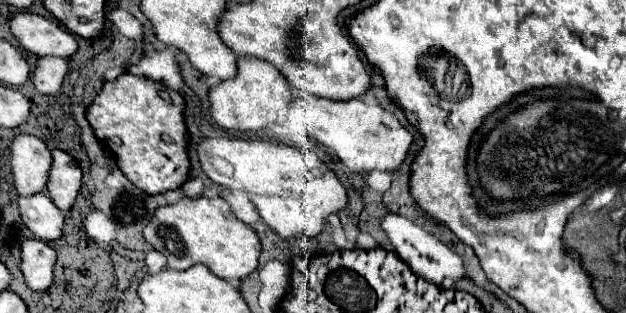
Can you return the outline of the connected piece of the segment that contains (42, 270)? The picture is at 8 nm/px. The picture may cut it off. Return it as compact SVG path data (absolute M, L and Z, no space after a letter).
M29 238L21 242L21 272L31 290L47 290L53 280L55 250L45 242Z

